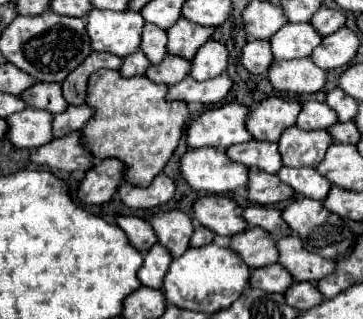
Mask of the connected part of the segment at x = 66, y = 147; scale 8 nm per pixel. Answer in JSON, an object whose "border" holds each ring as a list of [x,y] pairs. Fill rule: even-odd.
{"border":[[[81,132],[67,134],[63,138],[51,140],[47,146],[39,146],[31,154],[31,162],[47,170],[89,170],[93,166],[93,156],[79,144]]]}

